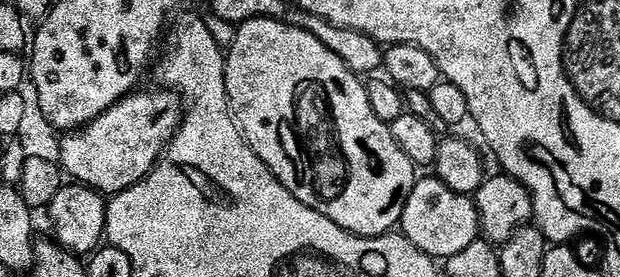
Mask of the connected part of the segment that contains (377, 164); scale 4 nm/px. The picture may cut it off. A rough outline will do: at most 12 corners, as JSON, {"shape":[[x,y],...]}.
{"shape":[[255,18],[224,59],[262,164],[360,238],[418,180],[322,40]]}

